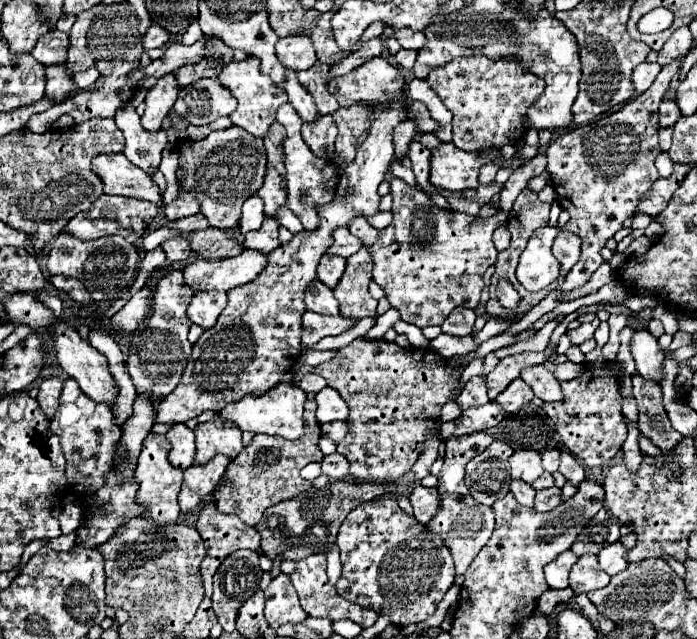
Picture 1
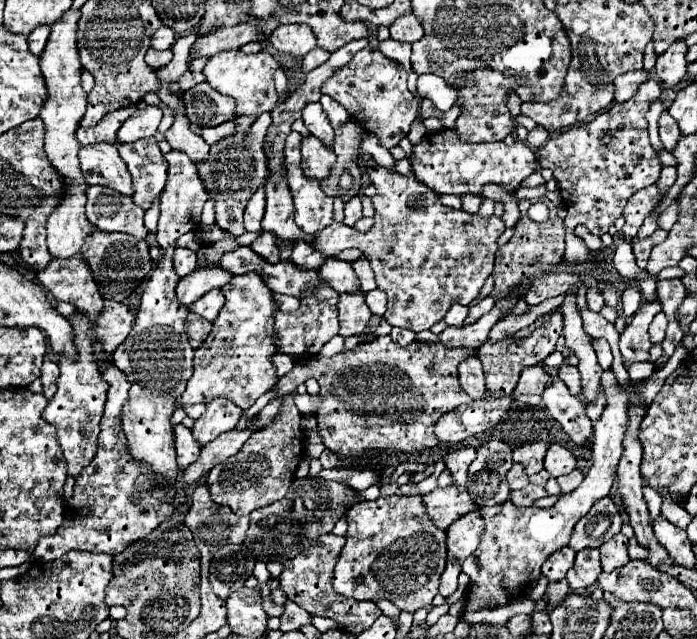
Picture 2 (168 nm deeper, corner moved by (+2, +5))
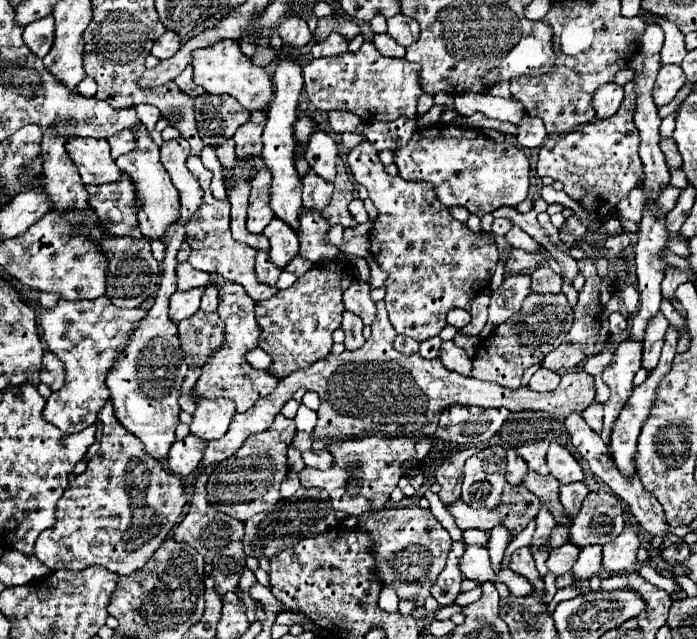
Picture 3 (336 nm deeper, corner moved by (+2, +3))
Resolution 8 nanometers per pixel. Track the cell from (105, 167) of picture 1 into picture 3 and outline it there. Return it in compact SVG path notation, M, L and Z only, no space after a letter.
M69 138L65 150L77 166L83 184L107 184L121 178L105 138Z

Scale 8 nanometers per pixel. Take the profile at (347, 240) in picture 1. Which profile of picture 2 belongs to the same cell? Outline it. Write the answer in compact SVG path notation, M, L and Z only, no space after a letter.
M375 162L367 164L367 174L377 188L373 196L373 228L361 234L343 222L333 222L311 242L313 250L327 258L347 248L361 250L375 272L377 288L387 294L389 302L383 318L391 326L421 332L443 320L451 304L461 302L471 306L493 270L497 252L495 240L505 232L503 218L495 214L481 218L479 214L447 208L439 202L435 192L415 178L403 174L379 176Z

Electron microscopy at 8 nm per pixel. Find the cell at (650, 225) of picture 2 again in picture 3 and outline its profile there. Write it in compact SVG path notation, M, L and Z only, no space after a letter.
M673 186L663 188L659 200L655 202L655 214L659 214L659 212L669 212L671 208L675 208L675 204L677 204L677 200L679 200L679 194L681 194L681 192L679 192L677 188L673 188Z

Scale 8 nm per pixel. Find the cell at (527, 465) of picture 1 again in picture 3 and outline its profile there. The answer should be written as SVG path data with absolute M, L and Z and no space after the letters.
M537 440L537 442L527 442L523 446L517 448L517 452L521 454L521 458L529 464L531 470L539 472L539 474L549 474L547 470L547 462L545 462L545 454L547 454L547 440Z

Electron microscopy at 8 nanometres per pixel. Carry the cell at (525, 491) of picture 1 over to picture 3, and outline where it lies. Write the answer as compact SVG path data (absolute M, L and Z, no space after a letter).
M507 450L507 482L511 486L517 486L523 482L525 474L527 474L525 460L515 450Z

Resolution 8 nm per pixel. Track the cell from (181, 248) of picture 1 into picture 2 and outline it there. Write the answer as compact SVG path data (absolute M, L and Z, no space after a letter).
M175 248L175 256L173 256L173 268L179 276L187 276L189 272L193 272L197 266L197 254L191 252L189 248Z

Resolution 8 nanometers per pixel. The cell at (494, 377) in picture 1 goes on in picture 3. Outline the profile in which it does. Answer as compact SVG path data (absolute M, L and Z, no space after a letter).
M531 292L517 314L513 314L507 322L499 324L497 330L479 344L477 356L473 358L473 372L471 376L477 380L497 382L507 388L519 388L523 372L533 366L541 364L543 358L555 350L567 336L573 324L573 308L567 302L563 292L559 294L537 294Z

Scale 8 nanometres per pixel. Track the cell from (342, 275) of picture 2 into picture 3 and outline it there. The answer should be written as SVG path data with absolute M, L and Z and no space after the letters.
M353 282L343 294L345 308L353 314L357 314L363 324L371 324L375 318L375 302L369 296L369 284L365 282Z

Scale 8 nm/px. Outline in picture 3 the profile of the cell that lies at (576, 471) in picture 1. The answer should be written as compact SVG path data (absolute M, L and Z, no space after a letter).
M573 482L573 484L563 484L561 486L561 504L565 508L565 514L575 518L579 508L581 508L581 502L585 500L585 496L589 494L587 486L583 482Z

